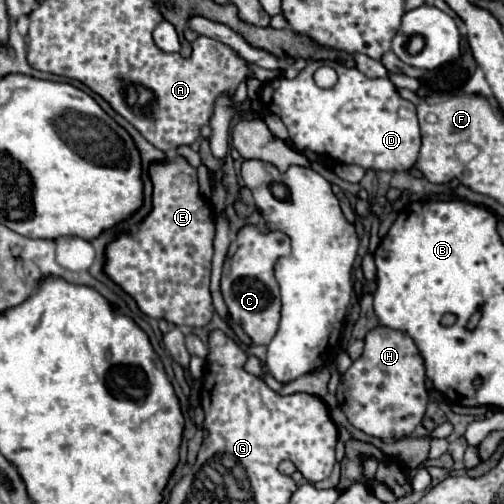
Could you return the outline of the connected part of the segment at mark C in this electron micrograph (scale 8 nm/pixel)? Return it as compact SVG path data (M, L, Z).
M244 226L230 244L222 268L222 296L236 324L252 338L254 344L268 344L280 322L280 292L274 278L274 262L290 252L290 238L282 232L262 232L256 226Z

